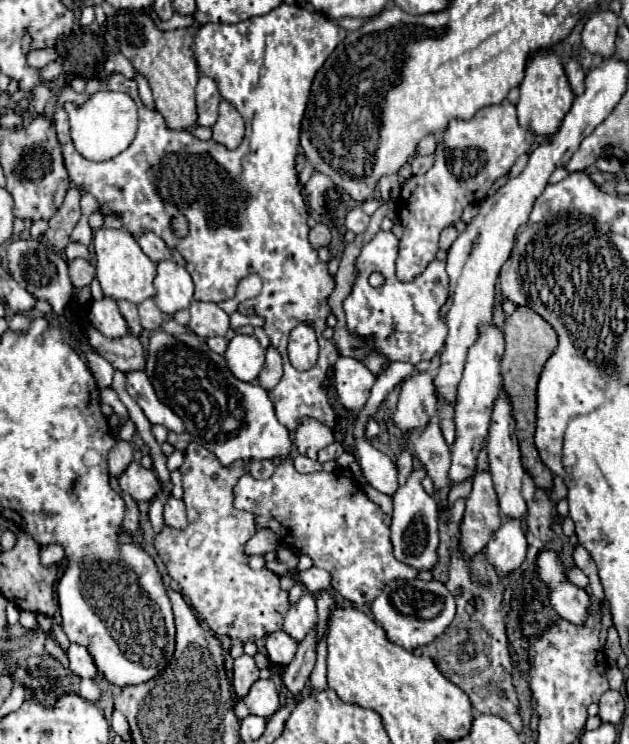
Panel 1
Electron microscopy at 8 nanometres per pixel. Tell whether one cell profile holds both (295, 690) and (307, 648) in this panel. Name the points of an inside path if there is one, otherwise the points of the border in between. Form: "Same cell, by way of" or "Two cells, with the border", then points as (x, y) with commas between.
Same cell, by way of (289, 684), (293, 669), (302, 649)

